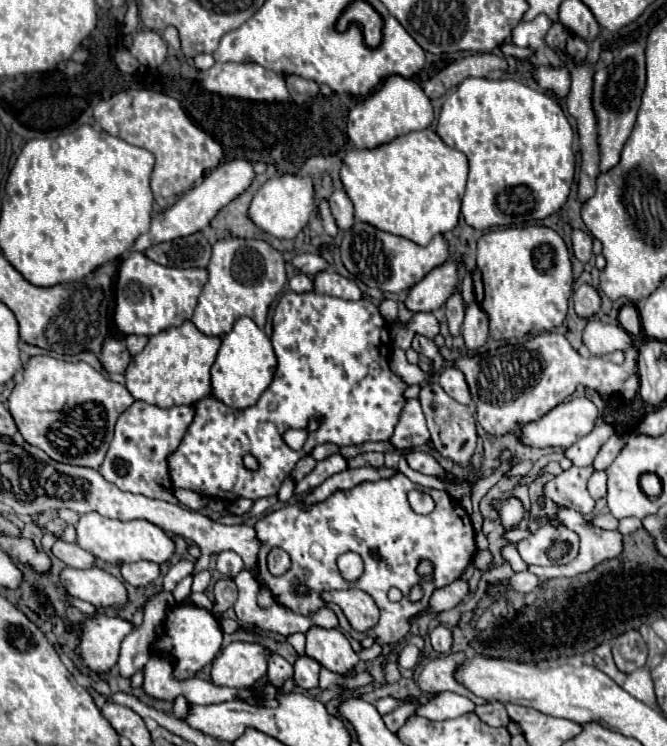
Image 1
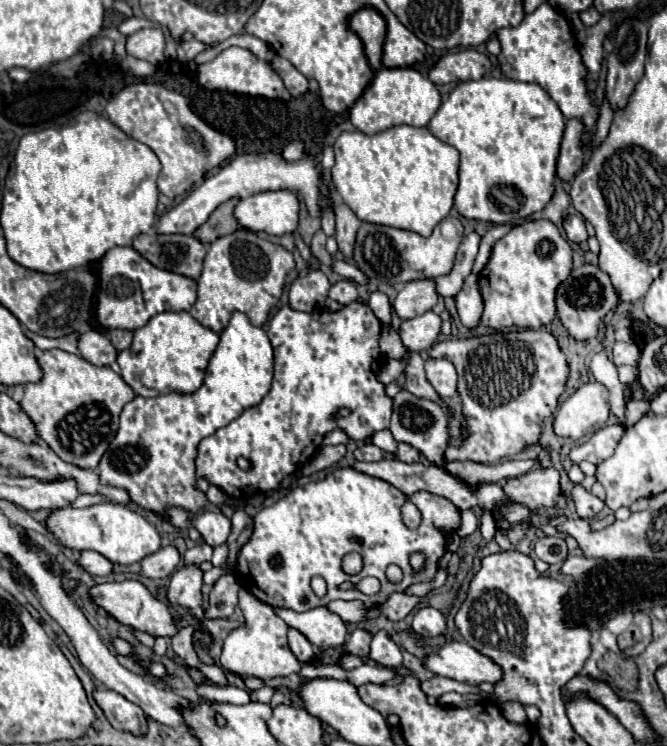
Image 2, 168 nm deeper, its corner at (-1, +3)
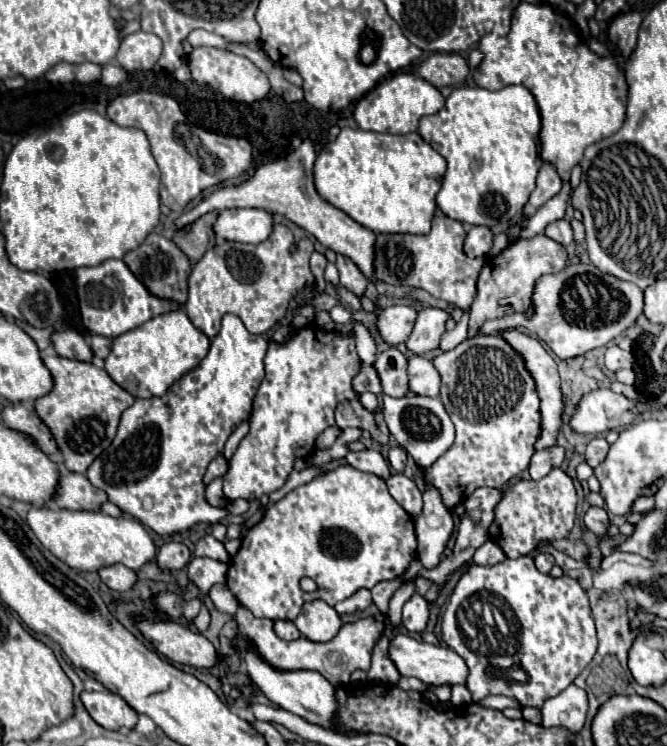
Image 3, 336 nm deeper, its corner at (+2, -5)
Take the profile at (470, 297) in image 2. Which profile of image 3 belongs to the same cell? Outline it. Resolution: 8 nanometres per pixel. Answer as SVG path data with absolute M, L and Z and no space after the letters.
M437 212L433 228L425 236L413 234L377 234L375 240L375 280L391 286L423 288L431 296L449 302L459 310L469 310L477 294L477 276L485 264L483 258L471 260L463 254L465 230L457 220Z

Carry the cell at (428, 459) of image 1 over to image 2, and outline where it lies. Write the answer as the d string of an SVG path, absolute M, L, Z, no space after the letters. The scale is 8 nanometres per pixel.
M400 442L398 444L398 450L396 450L396 458L398 460L402 460L402 462L418 462L418 458L420 458L420 454L410 446L410 444L404 444L404 442Z

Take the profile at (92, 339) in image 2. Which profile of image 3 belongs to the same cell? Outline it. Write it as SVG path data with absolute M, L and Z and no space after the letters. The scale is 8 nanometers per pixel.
M65 330L65 332L53 334L53 346L55 346L57 354L63 356L63 358L81 360L81 362L91 362L93 360L93 352L91 352L89 344L75 330Z

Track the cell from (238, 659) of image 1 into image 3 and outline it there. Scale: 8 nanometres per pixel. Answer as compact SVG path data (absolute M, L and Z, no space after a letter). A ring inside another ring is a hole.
M243 606L237 608L235 620L237 620L237 628L239 628L239 634L233 640L233 650L235 652L245 652L245 648L253 648L271 668L277 668L281 672L315 670L315 672L323 674L335 688L347 686L353 670L357 670L357 668L369 670L373 644L379 640L379 636L383 634L383 628L385 628L385 616L381 614L381 618L379 618L379 614L377 614L375 618L361 618L353 624L343 624L343 628L339 630L339 634L333 640L329 640L325 644L313 644L311 640L305 640L305 638L299 638L299 640L293 640L293 642L281 640L273 632L273 620L255 618ZM379 626L381 626L381 630L379 630Z

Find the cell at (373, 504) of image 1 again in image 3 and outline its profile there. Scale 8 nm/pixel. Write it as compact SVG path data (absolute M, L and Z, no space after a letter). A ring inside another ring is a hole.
M345 464L345 466L339 466L339 468L331 470L331 472L319 474L319 476L313 478L309 484L303 484L303 486L291 490L285 498L281 498L279 502L275 502L275 504L269 508L269 512L263 516L263 520L261 520L257 526L253 526L253 528L249 530L249 534L241 540L239 552L231 558L231 562L229 562L229 572L227 572L227 586L229 586L229 590L235 594L235 598L239 600L239 604L243 604L245 608L249 608L255 616L259 616L259 618L269 618L269 620L295 620L295 618L299 616L299 612L301 612L301 608L303 608L305 602L309 602L309 600L323 600L323 602L327 602L329 606L335 606L337 602L341 602L341 600L353 596L353 592L359 592L361 588L371 590L375 584L379 584L379 582L383 582L383 580L395 580L395 578L399 578L401 574L407 572L409 564L411 564L415 558L417 558L417 536L415 536L413 518L409 516L409 512L405 512L405 508L401 508L401 506L393 500L393 496L387 492L385 480L381 480L381 478L377 478L377 476L373 476L373 474L355 470L353 466ZM305 576L307 576L307 578L313 578L313 580L317 582L317 586L319 586L317 592L303 592L303 590L301 590L299 582L301 582L301 578L305 578Z

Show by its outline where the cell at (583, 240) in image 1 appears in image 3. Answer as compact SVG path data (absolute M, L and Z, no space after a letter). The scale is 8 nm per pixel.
M559 220L555 224L549 224L545 234L563 246L569 246L573 242L573 228L567 220Z

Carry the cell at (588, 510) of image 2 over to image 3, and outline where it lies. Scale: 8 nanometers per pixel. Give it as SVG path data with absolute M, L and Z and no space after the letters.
M591 506L591 508L585 512L583 522L585 522L585 526L587 526L591 532L595 532L597 536L605 536L607 526L609 526L607 512L605 512L603 508L595 508L595 506Z

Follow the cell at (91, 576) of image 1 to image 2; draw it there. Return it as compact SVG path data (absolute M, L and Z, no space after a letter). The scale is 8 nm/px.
M126 580L126 582L104 582L104 584L96 584L94 588L90 588L90 594L94 598L94 602L98 606L102 606L106 612L110 612L116 620L120 620L122 624L138 630L138 632L144 632L144 634L150 634L154 638L166 638L170 640L172 636L176 636L178 632L178 626L176 626L176 620L172 616L172 610L166 602L154 598L140 582L136 580Z

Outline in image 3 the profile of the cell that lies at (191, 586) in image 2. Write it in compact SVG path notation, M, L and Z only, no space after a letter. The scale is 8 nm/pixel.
M193 558L187 566L187 578L193 582L201 592L209 592L213 584L225 582L227 564L211 560L211 558Z

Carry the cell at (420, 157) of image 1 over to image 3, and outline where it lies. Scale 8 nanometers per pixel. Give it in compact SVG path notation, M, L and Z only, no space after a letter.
M343 128L335 142L327 144L315 162L315 188L323 200L343 210L361 226L383 232L383 234L429 234L431 220L435 216L437 192L441 188L441 178L445 174L447 162L435 152L417 132L395 136L395 134L377 134L365 132L359 128Z

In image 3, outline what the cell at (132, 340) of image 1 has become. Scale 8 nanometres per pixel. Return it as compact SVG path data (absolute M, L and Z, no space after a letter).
M93 334L93 336L91 336L91 350L93 350L93 354L95 354L95 356L99 356L99 358L109 356L109 348L111 348L111 344L113 344L113 340L111 340L111 338L97 336L97 334Z

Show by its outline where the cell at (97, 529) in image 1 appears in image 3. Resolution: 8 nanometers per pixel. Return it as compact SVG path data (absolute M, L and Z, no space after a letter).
M31 508L27 522L39 542L53 556L79 572L95 572L117 562L125 564L131 570L139 570L155 556L155 544L151 536L135 518L113 518L101 512L73 512L63 508Z

